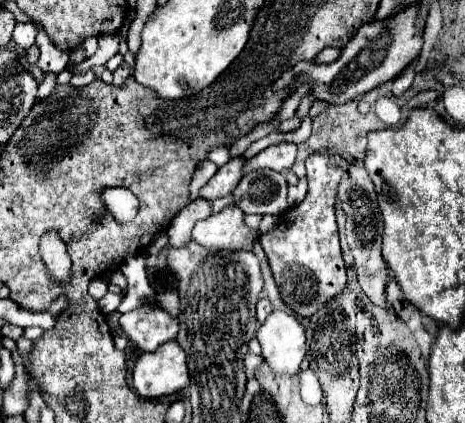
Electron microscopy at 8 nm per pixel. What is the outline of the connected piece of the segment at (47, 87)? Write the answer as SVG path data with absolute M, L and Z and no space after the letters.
M45 75L45 81L39 85L39 91L37 91L37 101L41 99L47 99L55 89L55 75Z

